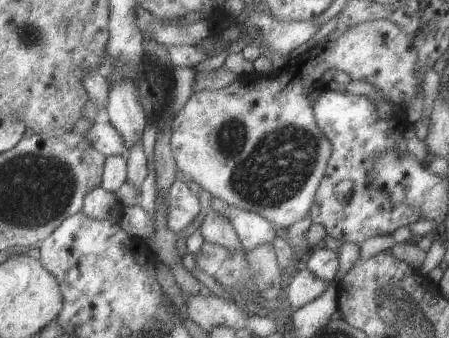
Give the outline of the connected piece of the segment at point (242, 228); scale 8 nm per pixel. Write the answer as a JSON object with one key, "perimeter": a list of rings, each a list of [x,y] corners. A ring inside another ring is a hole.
{"perimeter":[[[224,203],[220,212],[223,212],[233,222],[242,245],[247,251],[251,251],[254,247],[260,246],[267,241],[271,242],[280,233],[278,229],[273,230],[270,223],[260,215],[237,206]]]}

